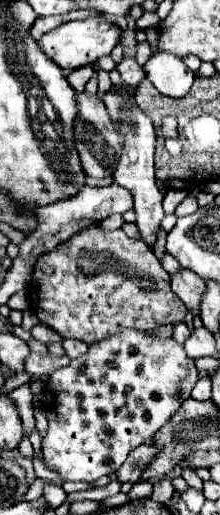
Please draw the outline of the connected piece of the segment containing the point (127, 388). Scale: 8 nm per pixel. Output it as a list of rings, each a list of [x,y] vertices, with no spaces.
[[[121,329],[117,337],[111,337],[111,339],[105,339],[105,341],[99,341],[99,343],[93,343],[89,345],[89,351],[87,355],[81,355],[77,359],[71,361],[69,367],[63,367],[63,369],[57,369],[55,373],[51,373],[51,381],[47,383],[47,391],[45,391],[45,411],[47,411],[47,419],[49,419],[49,431],[43,439],[43,455],[45,455],[45,461],[49,465],[49,469],[57,471],[63,481],[95,481],[103,475],[109,475],[113,471],[117,471],[123,461],[127,459],[129,451],[133,451],[135,447],[139,447],[141,443],[145,443],[147,439],[151,439],[167,421],[169,417],[181,407],[181,403],[191,395],[191,389],[195,387],[195,383],[199,381],[199,373],[197,373],[197,367],[193,363],[193,359],[185,353],[183,345],[175,343],[173,339],[157,339],[153,335],[147,335],[145,331],[133,331],[133,329]]]

